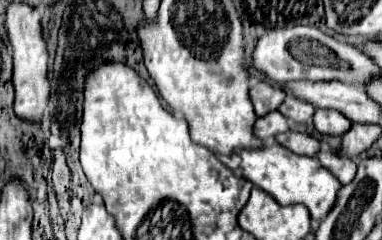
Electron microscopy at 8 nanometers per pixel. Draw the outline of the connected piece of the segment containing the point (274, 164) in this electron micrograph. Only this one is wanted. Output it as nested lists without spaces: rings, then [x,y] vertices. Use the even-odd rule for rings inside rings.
[[[269,141],[259,149],[235,149],[235,153],[241,157],[243,177],[249,179],[255,187],[269,193],[279,205],[307,205],[313,221],[321,221],[331,211],[331,205],[335,205],[335,197],[341,185],[315,157],[297,155],[281,147],[277,141]]]

